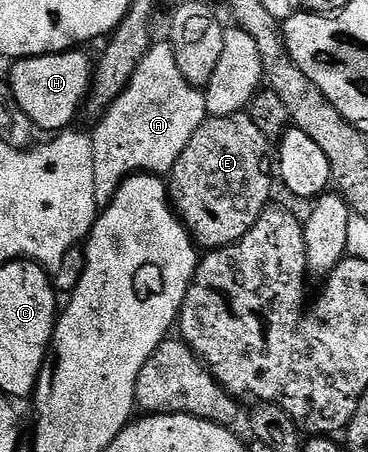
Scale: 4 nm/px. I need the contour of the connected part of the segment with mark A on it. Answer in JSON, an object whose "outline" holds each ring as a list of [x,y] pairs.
{"outline":[[[169,41],[153,43],[143,60],[138,64],[123,94],[107,109],[96,130],[91,133],[94,142],[95,198],[99,207],[107,207],[117,190],[131,175],[153,174],[164,176],[173,168],[190,138],[208,118],[206,95],[195,85],[191,85],[180,70]]]}

